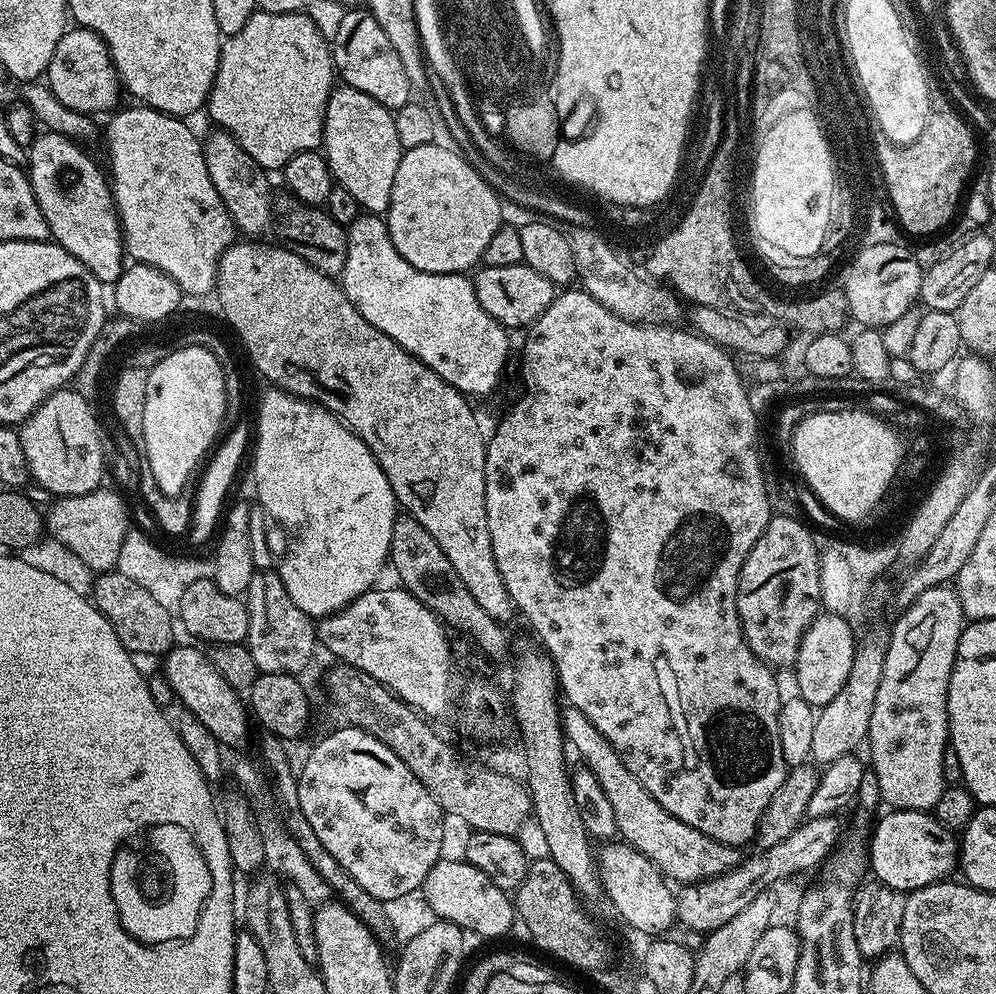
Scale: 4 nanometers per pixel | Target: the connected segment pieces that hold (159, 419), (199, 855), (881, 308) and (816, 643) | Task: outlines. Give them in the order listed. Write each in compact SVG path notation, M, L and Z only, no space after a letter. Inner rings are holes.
M196 344L183 347L174 349L169 356L168 353L161 355L160 361L148 370L146 410L142 414L145 442L142 456L150 466L150 474L154 474L158 490L167 496L185 495L187 488L184 487L192 471L196 467L199 469L205 457L213 451L216 435L224 428L224 415L228 409L223 368L214 354Z
M160 824L151 829L147 836L148 853L135 852L128 848L132 846L124 846L117 852L112 863L110 890L114 906L118 910L118 918L126 934L130 934L135 940L141 940L143 944L170 944L177 940L189 940L196 933L198 918L212 889L212 879L204 861L204 853L182 826Z
M891 246L891 248L872 248L872 253L864 254L856 261L856 269L849 275L846 302L848 303L848 315L853 321L857 320L864 328L874 328L883 330L890 326L892 322L906 310L910 310L920 299L920 287L924 281L925 269L916 264L912 264L912 259L904 256L901 248Z
M821 614L816 621L806 630L800 643L798 658L794 665L796 684L799 695L813 706L823 706L846 686L846 678L850 678L850 666L854 666L854 654L858 643L857 633L852 633L852 628L843 615Z

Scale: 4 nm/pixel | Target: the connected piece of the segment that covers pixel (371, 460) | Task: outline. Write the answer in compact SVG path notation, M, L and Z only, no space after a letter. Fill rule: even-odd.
M272 386L267 390L269 392L261 398L260 409L256 412L256 436L254 432L256 453L253 456L251 453L250 456L250 464L252 460L252 476L256 479L256 492L260 495L258 504L294 541L278 564L280 577L286 586L286 594L290 594L294 606L298 606L298 610L302 610L307 616L313 618L333 616L335 612L347 608L348 604L357 600L363 592L369 592L379 581L376 579L379 578L380 571L386 568L389 563L390 540L394 534L394 522L398 515L396 495L392 489L392 483L386 478L386 474L379 462L374 458L374 454L348 429L348 425L340 417L323 408L321 404L315 404L312 400L303 400L300 396L291 396L289 392L284 392L281 388Z

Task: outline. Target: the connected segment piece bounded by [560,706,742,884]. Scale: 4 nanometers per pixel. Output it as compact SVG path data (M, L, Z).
M565 707L560 714L560 727L564 730L567 747L571 751L573 748L584 759L581 760L583 767L590 769L594 778L598 778L602 790L606 790L606 798L610 798L616 830L621 839L639 850L667 879L676 880L678 884L710 880L742 862L741 851L735 845L720 843L700 830L694 830L694 826L686 826L686 822L671 816L642 786L642 782L638 782L638 778L626 770L626 762L618 758L618 750L614 750L614 746L602 738L598 726L594 726L590 718L582 714L582 710Z

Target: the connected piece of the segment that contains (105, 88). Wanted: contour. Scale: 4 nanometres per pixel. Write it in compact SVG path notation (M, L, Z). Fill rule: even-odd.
M72 26L65 31L54 50L54 58L50 58L46 83L58 102L62 102L62 106L70 106L70 110L108 114L121 103L122 85L116 68L112 65L112 56L102 37L91 28Z

